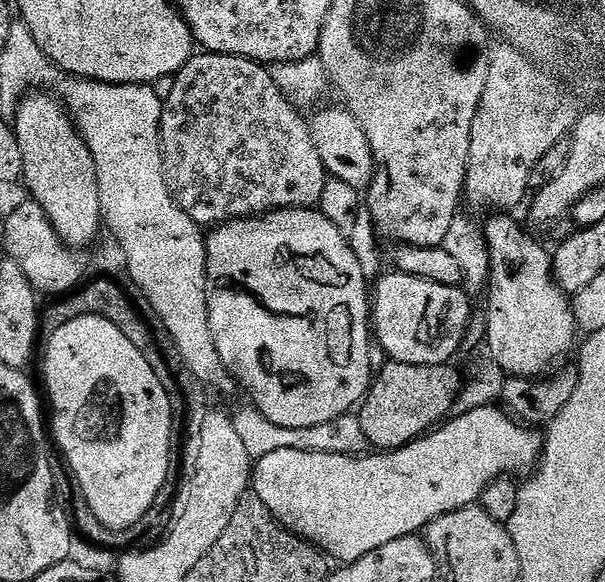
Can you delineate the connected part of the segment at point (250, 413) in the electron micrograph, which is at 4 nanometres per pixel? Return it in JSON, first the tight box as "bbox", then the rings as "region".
{"bbox":[232,406,371,460],"region":[[[245,406],[232,411],[232,418],[236,433],[240,436],[240,441],[244,441],[244,449],[248,449],[251,460],[263,459],[268,457],[268,453],[277,453],[279,449],[300,449],[304,453],[336,453],[359,457],[371,450],[368,437],[364,433],[364,425],[357,414],[341,415],[336,417],[336,421],[312,425],[312,429],[284,429],[284,425],[272,425],[272,421],[264,418],[257,407]]]}

